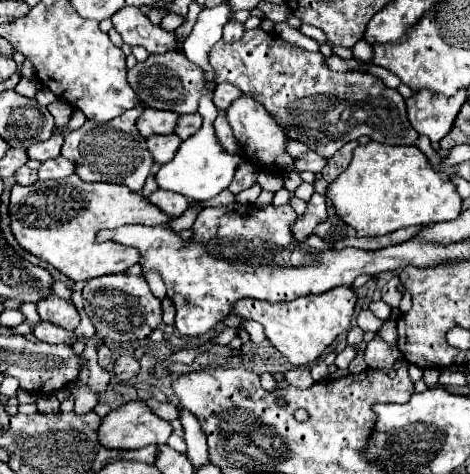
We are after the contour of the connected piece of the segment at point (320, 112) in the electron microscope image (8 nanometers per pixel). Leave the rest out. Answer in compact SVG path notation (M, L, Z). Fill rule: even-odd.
M261 28L245 30L243 38L231 44L219 40L209 52L209 62L217 72L217 84L229 82L255 98L269 110L287 138L307 144L325 160L347 142L369 136L381 144L419 146L433 168L439 170L443 158L431 148L429 138L417 134L409 124L403 96L367 72L333 72L325 66L321 52L307 52Z

